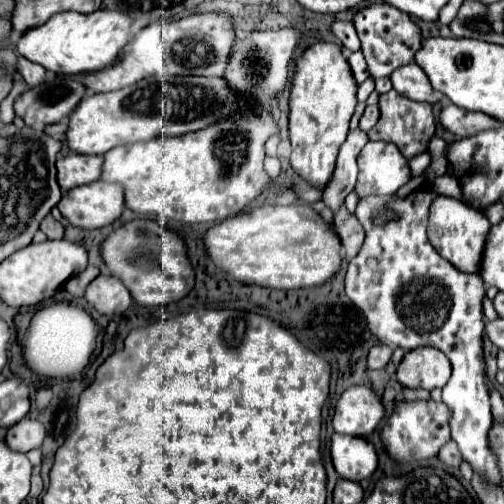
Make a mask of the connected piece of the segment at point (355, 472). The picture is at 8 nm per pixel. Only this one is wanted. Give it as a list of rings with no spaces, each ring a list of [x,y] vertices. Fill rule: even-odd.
[[[334,433],[330,443],[330,455],[336,473],[342,479],[350,479],[350,481],[362,481],[370,477],[378,465],[374,447],[366,439],[352,435]]]

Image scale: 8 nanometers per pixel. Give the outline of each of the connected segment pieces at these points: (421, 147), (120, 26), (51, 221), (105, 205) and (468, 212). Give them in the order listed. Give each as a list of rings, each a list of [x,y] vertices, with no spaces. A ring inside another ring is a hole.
[[[392,89],[392,91],[380,95],[378,105],[380,105],[380,121],[368,131],[370,141],[390,141],[390,143],[394,143],[400,149],[400,153],[406,157],[406,161],[428,151],[430,139],[434,137],[434,129],[436,129],[436,119],[434,119],[430,103],[412,101],[412,99],[400,95],[398,91]]]
[[[98,9],[90,15],[64,11],[48,19],[44,25],[26,31],[18,41],[18,53],[34,63],[44,65],[48,71],[60,75],[78,75],[110,67],[130,41],[132,19],[122,11]]]
[[[48,215],[40,223],[40,231],[44,231],[48,235],[48,239],[60,239],[64,235],[64,225],[60,221],[56,221],[52,215]]]
[[[94,181],[64,193],[58,203],[64,219],[80,229],[100,229],[114,223],[124,211],[124,187],[120,183]]]
[[[436,195],[436,199],[432,201],[432,213],[428,217],[428,241],[456,269],[464,273],[478,271],[488,229],[490,229],[490,221],[486,219],[486,215],[482,211],[472,209],[464,201],[446,195]]]

